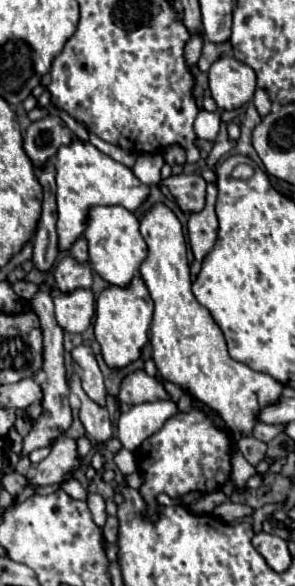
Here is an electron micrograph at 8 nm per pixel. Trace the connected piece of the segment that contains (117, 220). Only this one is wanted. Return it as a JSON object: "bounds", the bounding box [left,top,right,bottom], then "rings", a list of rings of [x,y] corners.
{"bounds":[84,205,146,287],"rings":[[[120,205],[90,209],[90,221],[86,221],[84,239],[88,241],[92,269],[110,285],[126,287],[146,257],[146,243],[138,231],[138,219]]]}

